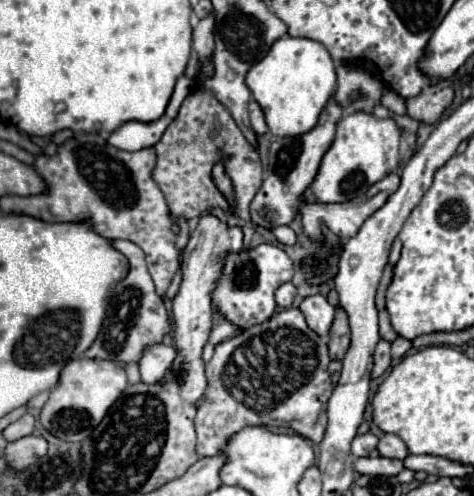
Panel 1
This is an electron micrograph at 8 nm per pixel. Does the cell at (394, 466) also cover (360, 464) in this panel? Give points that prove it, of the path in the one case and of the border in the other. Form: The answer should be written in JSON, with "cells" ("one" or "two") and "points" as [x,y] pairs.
{"cells":"one","points":[[377,467]]}

